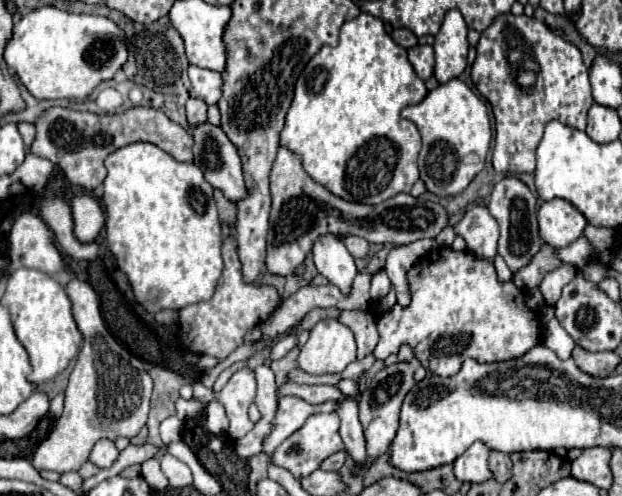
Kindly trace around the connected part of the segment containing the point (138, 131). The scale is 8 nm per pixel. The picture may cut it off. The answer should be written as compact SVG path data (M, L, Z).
M52 106L36 120L36 138L30 146L30 152L56 164L70 184L94 190L106 178L104 158L110 152L132 142L152 142L180 162L192 160L190 132L174 124L164 112L154 108L130 108L122 114L100 116L92 112L76 112L70 108Z

